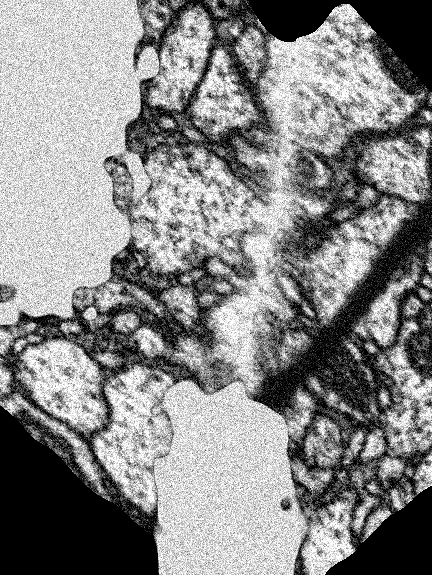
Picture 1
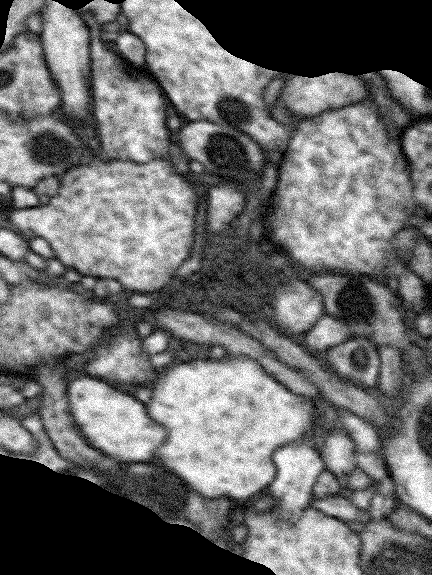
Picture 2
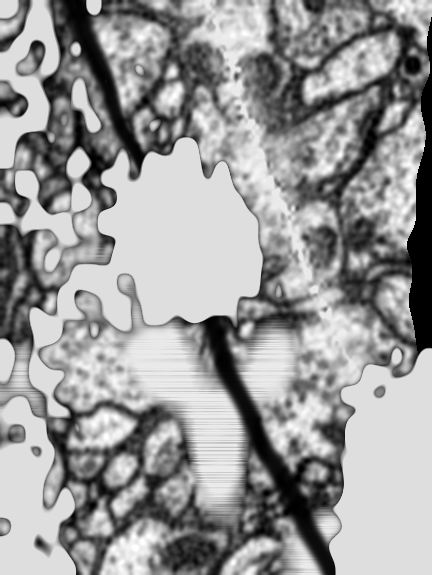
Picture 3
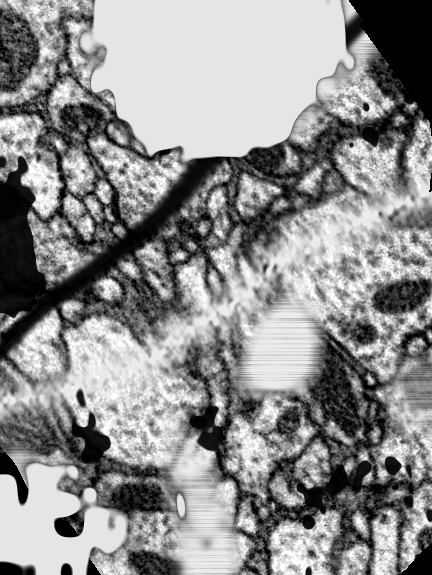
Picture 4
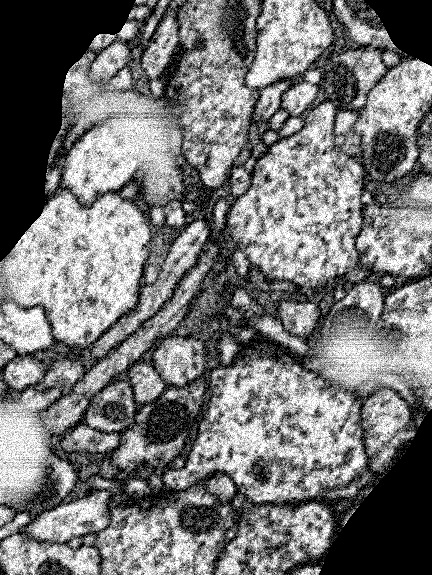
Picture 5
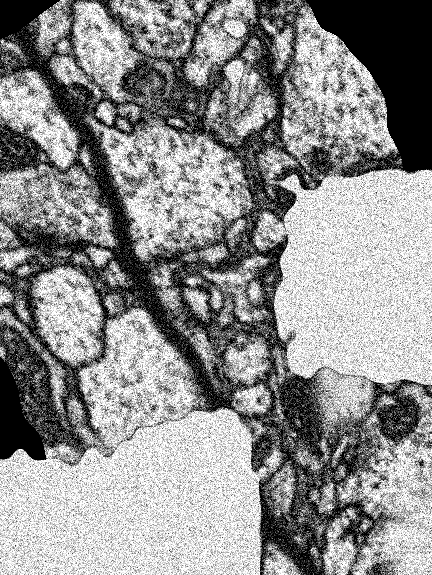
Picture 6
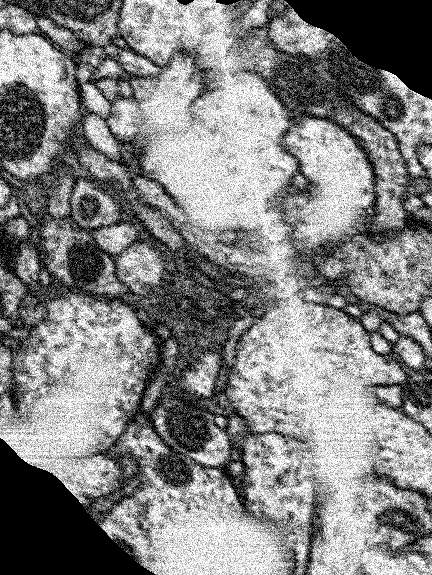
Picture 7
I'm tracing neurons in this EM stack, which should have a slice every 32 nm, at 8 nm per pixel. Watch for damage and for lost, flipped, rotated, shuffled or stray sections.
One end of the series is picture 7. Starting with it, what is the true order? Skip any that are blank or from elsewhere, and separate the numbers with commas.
7, 2, 5, 3, 6, 4, 1

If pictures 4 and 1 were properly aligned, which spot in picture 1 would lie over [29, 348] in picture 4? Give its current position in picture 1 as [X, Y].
[74, 406]

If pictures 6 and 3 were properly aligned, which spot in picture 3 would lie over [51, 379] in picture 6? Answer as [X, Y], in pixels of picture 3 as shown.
[18, 284]

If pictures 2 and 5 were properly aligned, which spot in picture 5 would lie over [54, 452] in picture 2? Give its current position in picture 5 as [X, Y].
[90, 94]

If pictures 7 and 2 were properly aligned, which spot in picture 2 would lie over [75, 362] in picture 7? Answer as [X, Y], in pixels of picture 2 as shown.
[349, 203]

